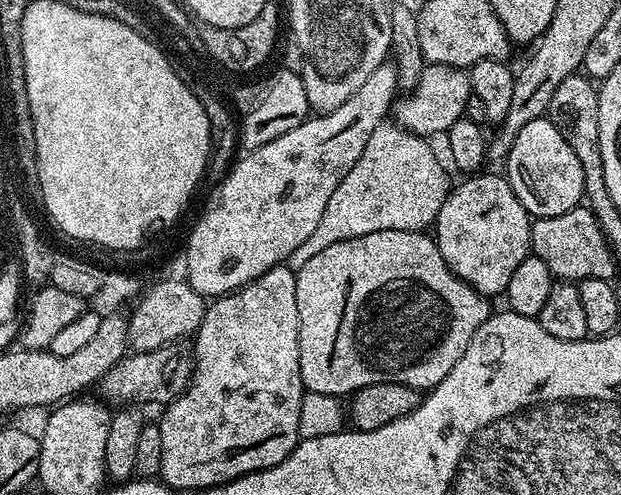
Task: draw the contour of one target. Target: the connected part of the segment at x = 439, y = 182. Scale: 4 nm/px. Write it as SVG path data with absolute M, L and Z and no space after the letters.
M395 123L378 125L358 162L331 194L317 229L288 256L288 268L300 271L319 251L346 238L361 237L375 230L418 232L431 227L451 192L452 181L429 144L425 137L407 132Z

